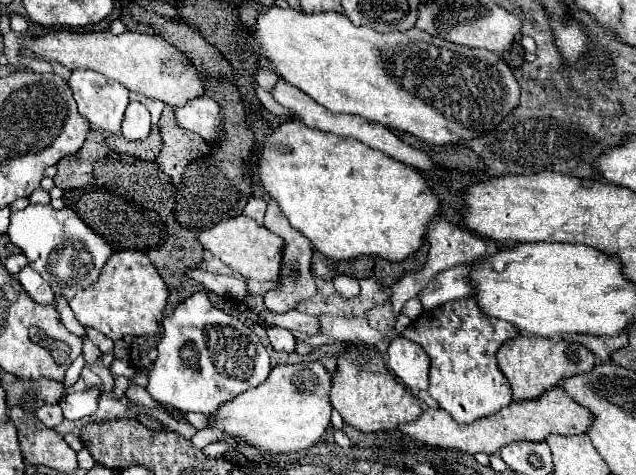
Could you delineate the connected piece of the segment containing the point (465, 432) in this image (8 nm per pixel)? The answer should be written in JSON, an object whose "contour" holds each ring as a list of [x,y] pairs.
{"contour":[[[550,389],[540,399],[532,401],[512,401],[508,407],[500,409],[498,413],[490,417],[482,417],[474,423],[456,423],[444,409],[428,409],[424,411],[416,421],[408,425],[400,425],[400,431],[426,443],[432,447],[442,449],[460,449],[466,453],[478,453],[486,451],[488,455],[500,451],[502,445],[514,443],[514,441],[544,441],[550,433],[558,435],[582,435],[592,425],[592,413],[586,407],[580,407],[568,393],[562,389]]]}

